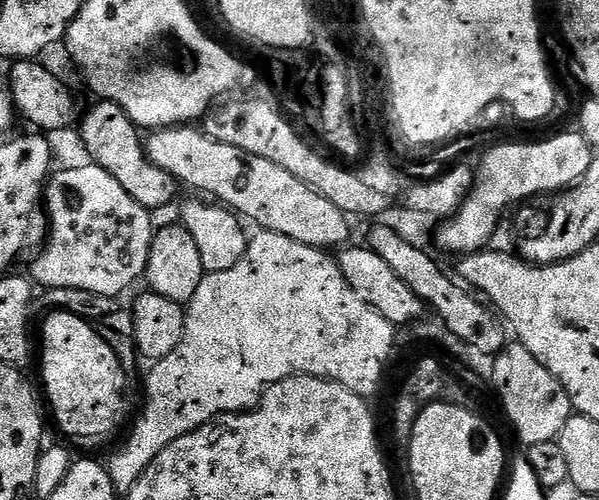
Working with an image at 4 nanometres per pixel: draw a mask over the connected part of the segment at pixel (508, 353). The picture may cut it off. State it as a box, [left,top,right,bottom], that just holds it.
[489,342,573,448]

